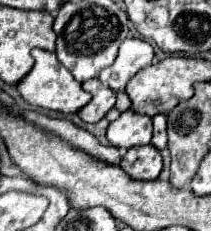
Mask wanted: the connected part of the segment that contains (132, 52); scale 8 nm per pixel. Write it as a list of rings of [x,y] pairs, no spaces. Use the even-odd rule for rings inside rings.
[[[128,37],[122,41],[116,61],[100,73],[100,81],[114,91],[124,91],[126,83],[154,59],[154,49],[148,41]]]

